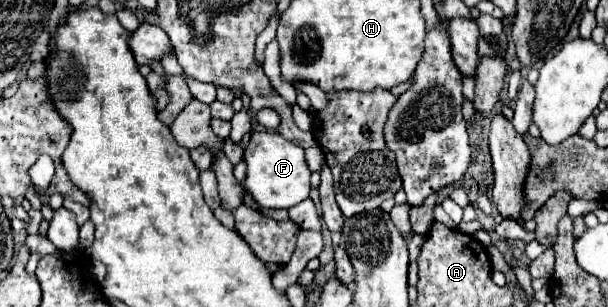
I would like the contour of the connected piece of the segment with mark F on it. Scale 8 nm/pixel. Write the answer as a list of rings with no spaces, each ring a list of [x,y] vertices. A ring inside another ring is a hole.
[[[252,132],[244,160],[248,164],[244,188],[262,208],[292,208],[310,196],[310,168],[304,158],[304,148],[288,142],[276,132]]]

